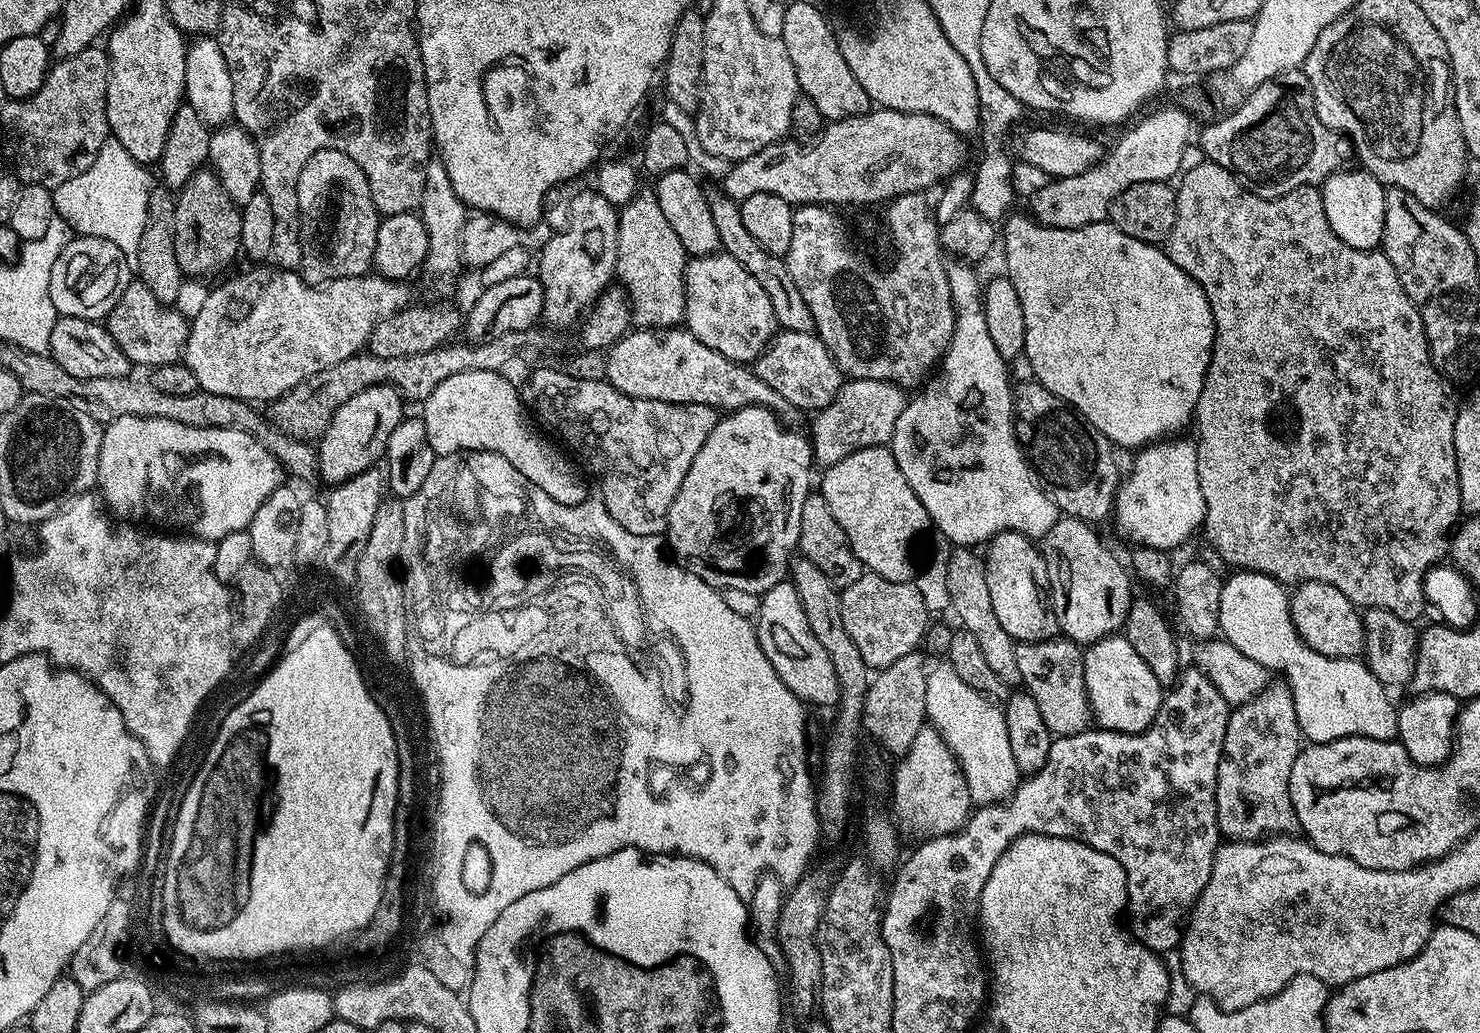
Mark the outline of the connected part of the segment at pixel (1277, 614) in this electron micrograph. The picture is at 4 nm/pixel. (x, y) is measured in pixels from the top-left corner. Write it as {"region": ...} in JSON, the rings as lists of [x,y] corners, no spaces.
{"region":[[[1236,570],[1231,574],[1232,577],[1224,580],[1222,590],[1219,635],[1238,650],[1242,650],[1246,658],[1254,658],[1254,662],[1258,662],[1263,668],[1273,673],[1284,672],[1283,679],[1288,689],[1292,691],[1294,710],[1298,714],[1298,726],[1305,741],[1325,744],[1347,736],[1365,736],[1375,740],[1396,740],[1399,737],[1397,705],[1395,703],[1392,705],[1388,701],[1389,689],[1368,669],[1363,659],[1343,660],[1333,656],[1323,656],[1318,654],[1318,650],[1306,646],[1306,642],[1296,633],[1296,627],[1292,621],[1290,596],[1285,585],[1280,581],[1264,572]]]}

